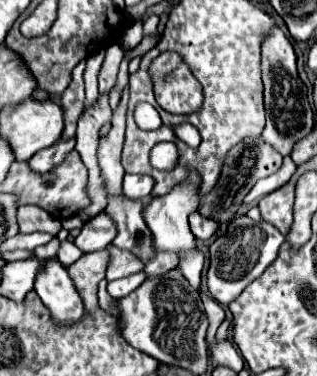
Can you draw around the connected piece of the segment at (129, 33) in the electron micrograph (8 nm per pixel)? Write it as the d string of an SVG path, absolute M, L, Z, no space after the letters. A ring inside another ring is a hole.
M133 21L133 25L129 25L129 29L125 29L123 33L123 45L133 49L141 43L143 39L143 21Z

